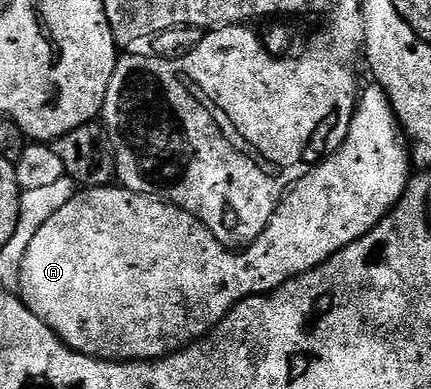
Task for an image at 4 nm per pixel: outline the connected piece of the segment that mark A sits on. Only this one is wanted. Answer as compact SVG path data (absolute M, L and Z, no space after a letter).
M371 82L368 88L366 85L362 89L361 95L358 97L345 142L341 142L341 146L336 152L332 152L311 173L295 183L295 187L279 203L279 209L273 214L269 226L265 226L261 235L246 248L239 251L226 248L221 242L217 242L217 238L213 238L211 231L196 216L181 210L176 204L168 204L167 201L154 196L142 196L140 192L130 192L128 188L122 186L84 187L82 190L76 191L75 197L69 202L65 202L65 206L61 206L61 210L57 210L57 214L53 214L53 218L49 218L49 222L45 222L45 226L41 226L41 230L37 230L37 234L33 234L33 242L29 242L29 250L25 250L25 263L21 265L18 295L25 302L25 306L29 306L29 310L33 310L33 314L37 314L37 318L41 318L41 322L45 322L45 326L49 326L75 352L86 356L96 356L99 360L159 360L162 356L177 352L189 344L202 340L208 332L214 330L229 314L231 307L240 300L250 296L260 296L263 292L272 292L274 288L279 288L285 282L292 280L294 276L300 276L313 270L345 246L357 242L357 238L369 234L369 230L373 230L373 226L377 226L377 222L381 222L381 218L388 216L397 201L403 196L403 192L407 189L407 182L412 175L413 161L407 136L403 133L402 126L399 125L399 119L385 90L378 82Z

